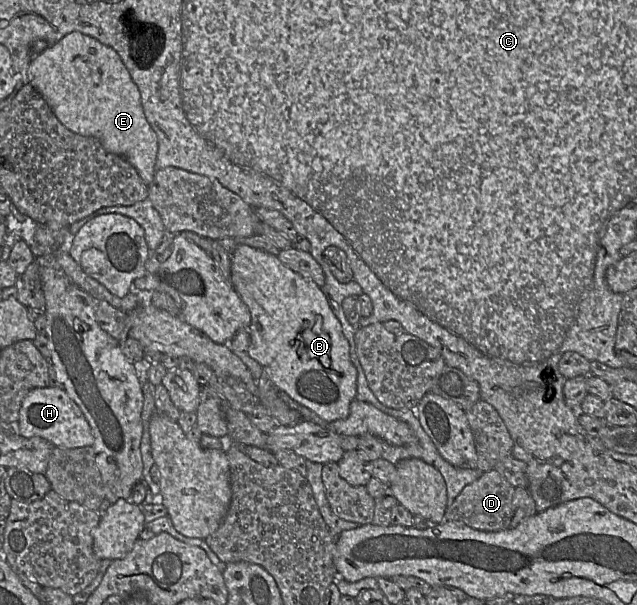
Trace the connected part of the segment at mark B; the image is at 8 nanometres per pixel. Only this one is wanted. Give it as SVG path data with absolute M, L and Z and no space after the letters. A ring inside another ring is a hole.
M244 244L231 253L230 282L250 312L248 354L261 365L275 387L328 423L347 418L350 404L356 399L357 370L350 359L350 346L341 323L322 289L285 266L277 256Z

